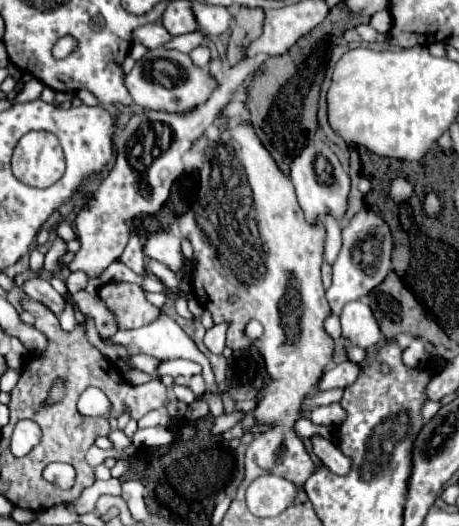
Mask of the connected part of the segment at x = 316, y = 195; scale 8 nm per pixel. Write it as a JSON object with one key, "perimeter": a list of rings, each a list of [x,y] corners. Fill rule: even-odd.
{"perimeter":[[[312,141],[308,143],[308,147],[302,147],[300,155],[296,155],[296,159],[292,159],[292,167],[290,167],[290,179],[294,183],[294,189],[296,189],[296,195],[298,195],[298,203],[306,215],[308,221],[314,221],[318,215],[326,215],[326,213],[332,213],[336,219],[342,219],[344,211],[346,211],[346,199],[348,199],[348,191],[350,191],[350,177],[348,173],[342,169],[338,157],[332,153],[332,149],[322,143],[322,141]],[[316,153],[324,155],[330,163],[332,163],[332,175],[334,175],[334,181],[330,185],[324,185],[324,183],[318,183],[316,179],[316,173],[314,173],[314,157]]]}

